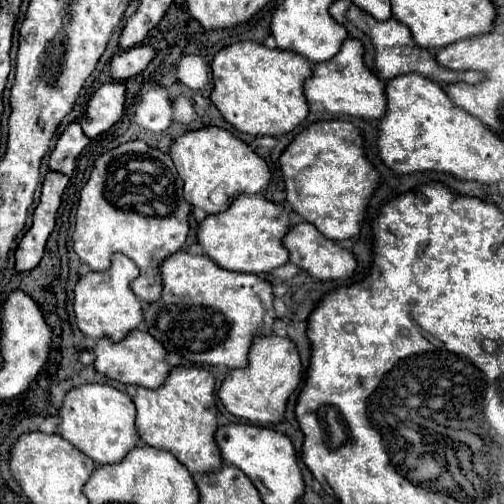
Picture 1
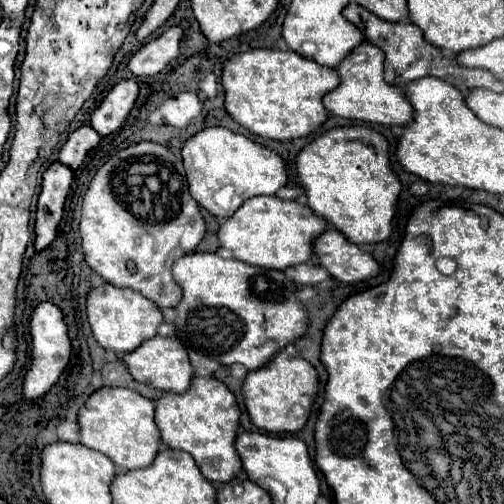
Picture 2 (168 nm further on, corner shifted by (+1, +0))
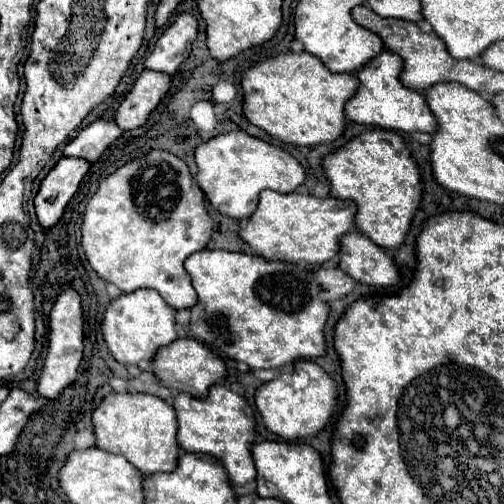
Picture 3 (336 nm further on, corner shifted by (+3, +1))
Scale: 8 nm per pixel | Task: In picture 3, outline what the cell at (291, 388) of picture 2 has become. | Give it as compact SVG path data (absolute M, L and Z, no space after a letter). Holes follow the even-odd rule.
M297 361L292 371L281 371L255 393L255 407L263 425L287 441L299 441L325 427L337 405L337 387L333 379L313 361Z

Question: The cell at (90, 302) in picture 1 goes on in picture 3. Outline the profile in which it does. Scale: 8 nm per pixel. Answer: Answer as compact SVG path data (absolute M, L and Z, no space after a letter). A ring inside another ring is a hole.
M135 291L123 293L113 299L101 319L101 333L109 353L123 365L137 365L141 361L149 361L157 347L171 343L177 339L175 335L175 311L159 297L155 291Z

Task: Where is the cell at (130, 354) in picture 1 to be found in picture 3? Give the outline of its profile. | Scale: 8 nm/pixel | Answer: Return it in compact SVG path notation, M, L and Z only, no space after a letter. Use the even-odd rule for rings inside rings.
M175 339L173 343L163 345L153 355L151 371L159 379L159 383L171 391L183 391L193 397L205 397L209 385L213 385L225 375L225 363L195 339Z

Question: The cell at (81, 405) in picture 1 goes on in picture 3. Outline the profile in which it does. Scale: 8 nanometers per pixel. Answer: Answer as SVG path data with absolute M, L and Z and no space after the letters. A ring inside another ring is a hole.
M109 393L91 415L95 427L95 445L103 451L123 455L143 475L173 471L179 445L175 441L177 419L169 403L147 393Z

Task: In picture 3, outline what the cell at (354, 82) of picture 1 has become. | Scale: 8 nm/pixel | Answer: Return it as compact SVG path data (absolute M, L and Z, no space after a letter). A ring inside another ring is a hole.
M381 51L377 57L373 57L369 63L365 63L361 69L355 71L359 79L357 93L345 103L345 117L363 123L363 125L375 125L383 129L397 129L397 131L425 131L431 133L431 129L437 127L435 117L429 113L429 107L421 93L405 89L399 83L399 73L403 69L403 61L391 51Z

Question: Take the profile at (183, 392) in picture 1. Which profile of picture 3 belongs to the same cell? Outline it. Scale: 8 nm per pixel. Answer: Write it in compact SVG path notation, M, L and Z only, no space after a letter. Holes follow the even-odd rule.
M211 385L209 395L203 399L195 399L187 393L179 393L173 399L173 409L177 413L177 443L183 451L199 451L213 455L225 467L231 485L245 485L247 481L255 479L255 465L251 459L251 441L255 431L255 415L249 403L229 391L223 385Z

